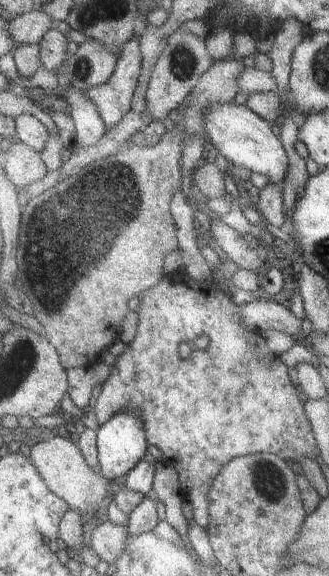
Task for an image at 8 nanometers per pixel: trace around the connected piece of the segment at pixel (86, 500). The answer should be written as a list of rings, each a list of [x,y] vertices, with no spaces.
[[[60,433],[51,440],[34,445],[30,450],[30,458],[45,478],[46,485],[49,485],[55,494],[67,501],[72,510],[81,511],[83,515],[86,513],[88,518],[92,515],[100,516],[103,513],[108,501],[106,486],[109,481],[88,465],[73,437]]]

